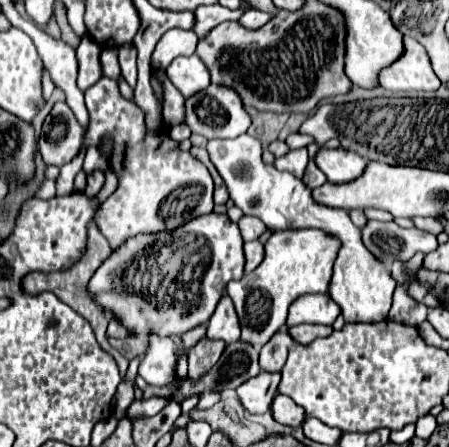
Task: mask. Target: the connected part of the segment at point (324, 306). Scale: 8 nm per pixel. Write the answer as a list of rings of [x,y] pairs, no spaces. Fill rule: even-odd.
[[[328,294],[300,296],[290,304],[286,324],[334,324],[338,314],[340,308]]]

